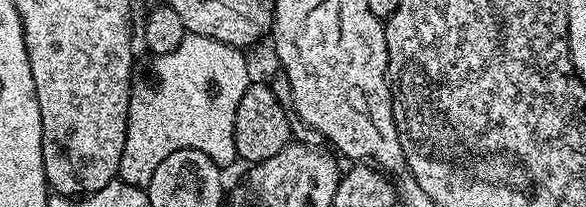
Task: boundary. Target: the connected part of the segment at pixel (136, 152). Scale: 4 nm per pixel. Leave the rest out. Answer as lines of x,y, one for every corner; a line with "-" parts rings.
188,33
170,55
151,62
156,85
136,83
132,86
119,180
147,187
159,163
182,148
205,152
221,167
237,160
234,115
250,84
248,61
240,53
243,52
235,45

